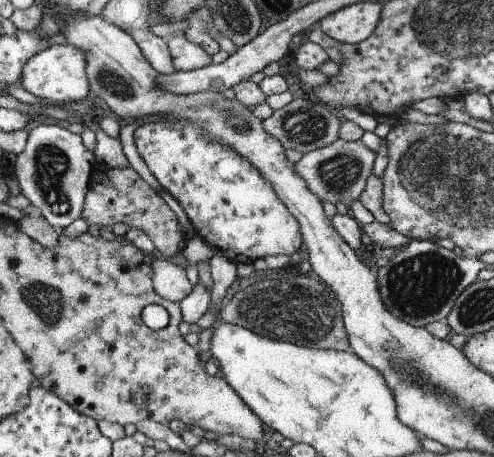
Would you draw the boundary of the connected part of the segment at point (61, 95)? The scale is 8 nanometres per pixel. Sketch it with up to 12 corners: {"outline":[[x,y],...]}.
{"outline":[[51,45],[21,68],[19,87],[45,103],[89,96],[85,54]]}

